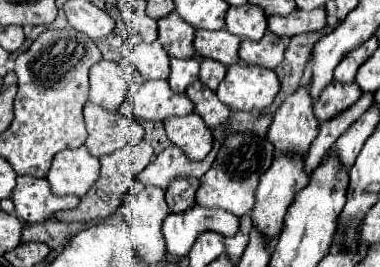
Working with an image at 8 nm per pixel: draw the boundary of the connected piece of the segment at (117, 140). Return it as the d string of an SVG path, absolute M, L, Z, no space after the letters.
M92 102L84 108L84 122L88 130L86 148L96 158L144 140L144 128L134 118L126 118L120 112L106 112Z

